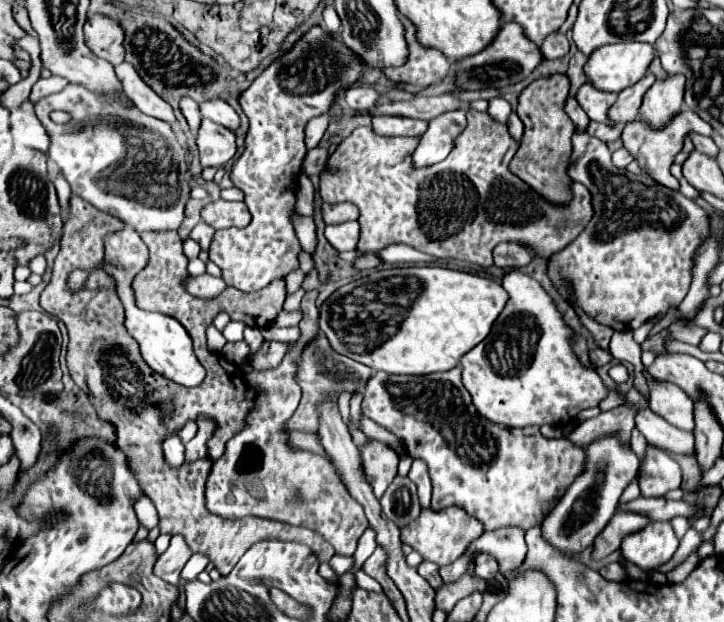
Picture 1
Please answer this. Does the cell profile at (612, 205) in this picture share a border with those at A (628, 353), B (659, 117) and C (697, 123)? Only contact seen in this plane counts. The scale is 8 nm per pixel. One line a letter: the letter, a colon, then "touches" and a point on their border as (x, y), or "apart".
A: touches (624, 331)
B: apart
C: touches (658, 181)

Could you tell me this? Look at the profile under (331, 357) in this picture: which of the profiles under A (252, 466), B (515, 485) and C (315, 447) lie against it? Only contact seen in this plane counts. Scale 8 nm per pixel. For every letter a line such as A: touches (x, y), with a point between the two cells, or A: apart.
A: touches (297, 383)
B: touches (367, 382)
C: touches (303, 432)

